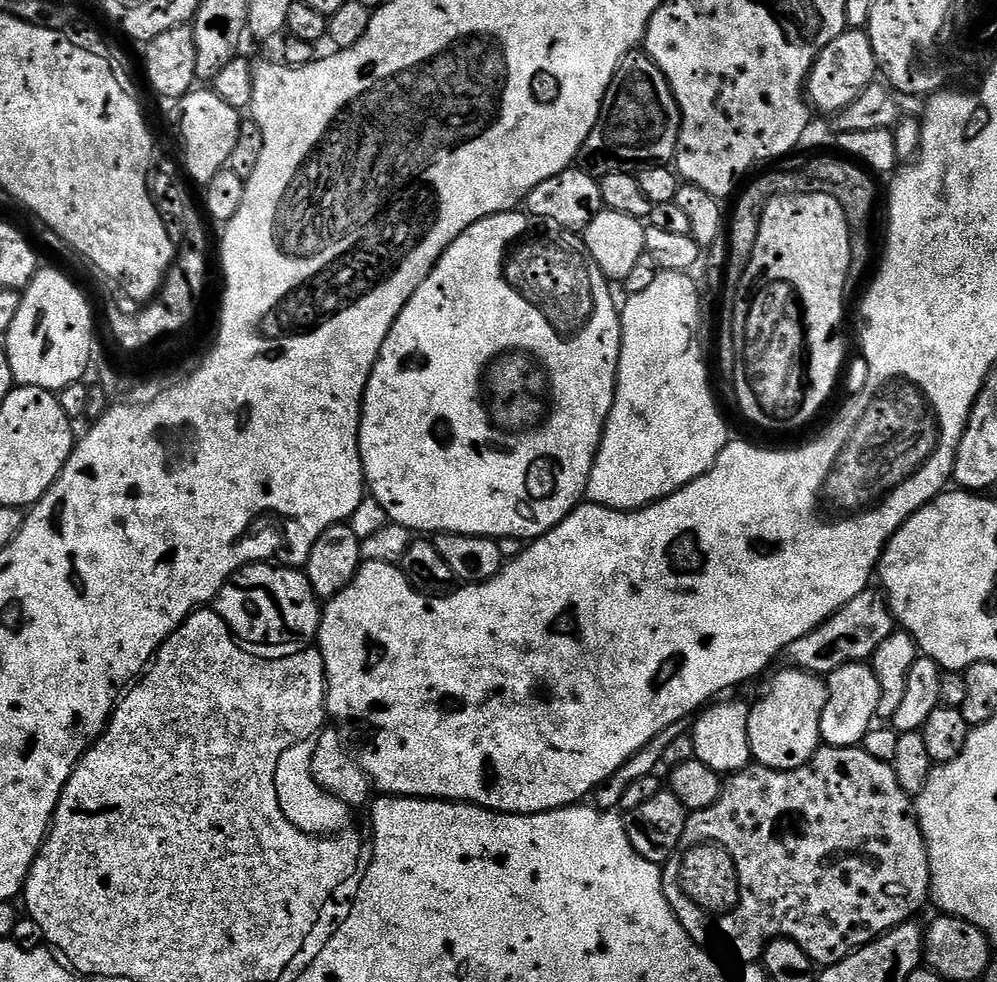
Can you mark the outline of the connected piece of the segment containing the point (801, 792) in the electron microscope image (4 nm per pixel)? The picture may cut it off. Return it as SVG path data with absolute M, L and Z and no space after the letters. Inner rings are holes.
M822 746L815 752L812 759L807 764L802 765L800 768L794 770L786 770L780 772L776 768L766 767L764 765L751 764L742 769L740 772L731 773L725 782L721 785L718 801L714 805L707 807L704 811L691 812L688 815L686 822L686 830L682 830L682 842L678 842L678 850L674 850L674 854L668 860L668 863L663 865L662 871L664 873L664 893L666 898L670 902L670 906L674 910L674 914L682 922L682 926L690 934L690 938L700 948L705 948L713 956L719 958L724 962L731 962L736 966L752 966L757 963L763 957L764 947L772 940L779 940L781 938L785 940L792 940L802 951L812 959L813 965L827 966L830 964L836 964L840 960L845 960L851 952L856 952L860 948L865 948L869 942L876 940L880 936L883 936L885 932L889 932L892 928L897 928L899 924L907 924L913 919L912 912L916 912L925 903L926 905L930 900L930 889L932 886L932 879L930 878L930 866L928 865L928 851L926 850L926 842L922 838L922 830L920 829L920 822L916 819L914 811L913 797L907 796L902 790L902 786L898 786L898 778L894 774L891 764L886 762L878 762L878 758L870 758L870 754L866 754L866 750L862 746L854 748L829 748ZM716 840L716 844L720 848L724 848L724 852L728 855L728 860L732 863L732 877L728 880L728 889L725 890L724 896L728 899L728 905L725 906L724 912L716 913L716 876L712 873L712 867L715 866L716 852L712 849L712 843Z

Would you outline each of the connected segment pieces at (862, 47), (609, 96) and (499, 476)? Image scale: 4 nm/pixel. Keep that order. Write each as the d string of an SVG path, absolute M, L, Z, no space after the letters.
M846 30L816 56L814 66L808 71L806 96L815 107L817 104L822 111L835 114L850 106L850 102L854 102L854 98L858 98L877 76L876 59L867 31Z
M633 50L620 59L618 70L612 75L612 81L600 107L598 122L580 148L578 166L586 174L599 178L606 174L632 170L637 166L668 164L675 157L679 133L680 110L676 107L676 99L672 97L672 91L662 70L647 52Z
M523 211L499 212L490 214L474 226L470 226L444 251L438 262L430 270L430 274L414 290L410 302L398 314L386 342L382 342L382 350L378 362L368 379L364 391L364 402L360 410L360 461L364 467L364 479L367 491L386 510L389 521L400 528L409 528L412 534L435 534L437 532L457 532L467 536L519 536L528 542L533 538L545 536L554 526L558 526L585 499L588 491L590 470L596 461L596 451L600 448L600 439L608 421L610 410L614 406L616 393L616 375L620 361L622 346L622 330L620 329L620 308L618 300L612 297L613 285L604 277L598 266L589 263L586 278L596 288L596 320L588 324L588 332L564 344L564 340L556 340L552 336L552 328L520 300L518 290L504 288L500 280L500 252L504 252L504 244L516 236L519 228L530 223Z

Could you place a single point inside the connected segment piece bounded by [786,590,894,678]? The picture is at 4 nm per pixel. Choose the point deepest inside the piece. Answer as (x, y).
(850, 636)

